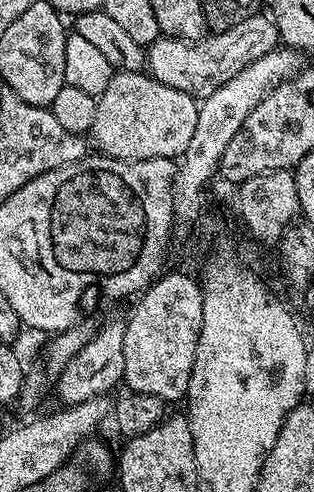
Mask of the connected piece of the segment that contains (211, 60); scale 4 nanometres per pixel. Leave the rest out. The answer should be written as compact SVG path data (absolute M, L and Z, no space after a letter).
M260 16L247 17L242 23L230 27L230 31L212 33L207 39L199 41L181 41L179 37L161 35L147 46L147 72L156 81L186 91L192 97L206 98L218 91L222 83L230 83L230 79L234 79L234 75L238 75L250 63L262 59L271 49L277 48L276 22L271 16Z

